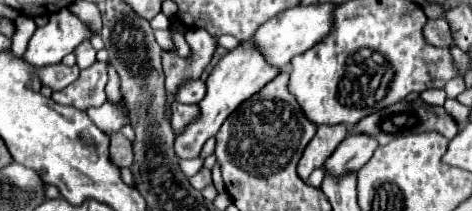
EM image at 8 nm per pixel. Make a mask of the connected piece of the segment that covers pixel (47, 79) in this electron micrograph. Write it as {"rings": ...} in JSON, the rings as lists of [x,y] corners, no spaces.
{"rings":[[[63,63],[51,65],[51,67],[41,67],[39,69],[39,81],[43,85],[49,85],[53,91],[61,91],[67,85],[71,85],[79,77],[79,67],[67,67]]]}

